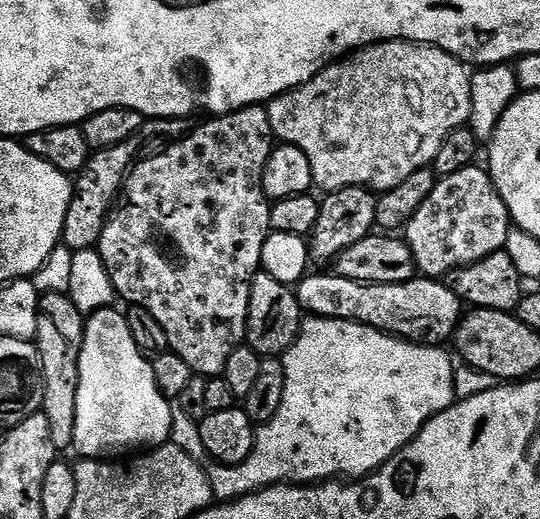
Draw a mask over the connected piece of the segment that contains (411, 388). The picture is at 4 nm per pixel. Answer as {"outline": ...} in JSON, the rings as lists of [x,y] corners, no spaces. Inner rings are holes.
{"outline":[[[315,316],[306,319],[301,325],[301,335],[297,341],[286,350],[284,354],[285,373],[287,374],[287,386],[283,386],[283,403],[279,406],[275,418],[271,422],[260,425],[253,437],[253,449],[251,454],[243,462],[232,466],[226,466],[216,462],[208,465],[209,481],[214,497],[218,501],[228,502],[237,500],[240,496],[250,496],[252,492],[258,492],[261,488],[270,488],[272,484],[299,484],[308,486],[318,482],[333,482],[338,478],[360,478],[370,476],[388,462],[403,446],[407,446],[423,430],[423,426],[435,414],[443,414],[460,397],[462,400],[471,398],[475,394],[483,394],[487,390],[497,387],[499,381],[491,374],[483,374],[483,370],[475,370],[468,366],[460,366],[453,372],[454,357],[444,352],[444,347],[430,346],[427,344],[414,344],[412,340],[402,340],[389,335],[388,332],[380,332],[378,328],[372,328],[366,324],[356,324],[354,320],[332,320],[326,316]]]}

